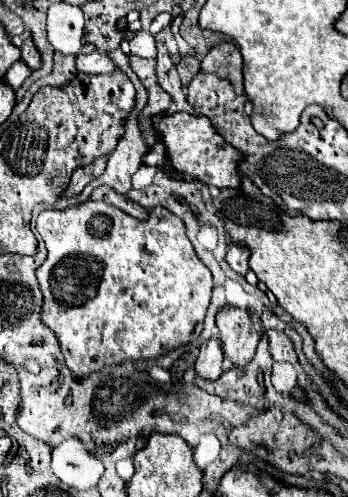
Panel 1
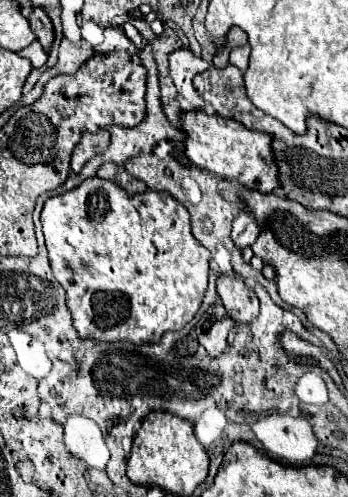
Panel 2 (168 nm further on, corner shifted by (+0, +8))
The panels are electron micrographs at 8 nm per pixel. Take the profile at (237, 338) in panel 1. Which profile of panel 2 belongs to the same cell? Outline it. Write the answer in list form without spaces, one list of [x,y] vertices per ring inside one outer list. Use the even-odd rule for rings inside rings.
[[[221,274],[217,280],[217,292],[223,300],[225,310],[237,324],[247,324],[257,318],[259,312],[259,300],[255,292],[251,292],[239,276],[225,276]]]

